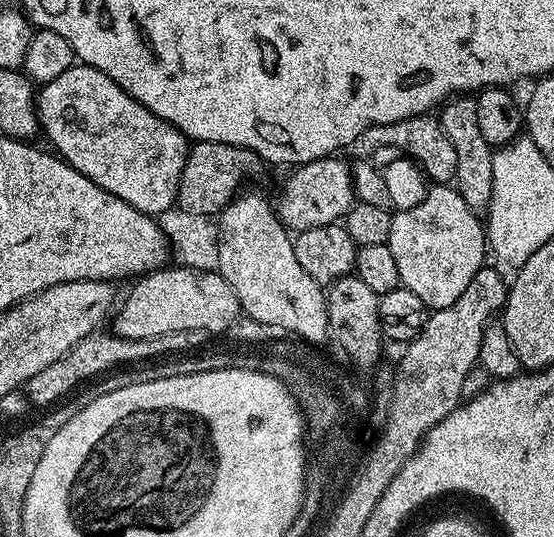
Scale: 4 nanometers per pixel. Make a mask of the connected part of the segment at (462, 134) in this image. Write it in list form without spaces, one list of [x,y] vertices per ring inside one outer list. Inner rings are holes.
[[[452,95],[443,102],[437,113],[437,120],[442,125],[453,151],[457,151],[457,171],[453,187],[469,203],[469,207],[480,215],[486,214],[493,195],[493,147],[481,135],[477,127],[477,103],[471,95]]]

